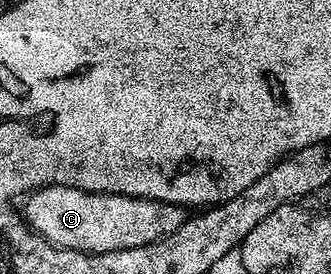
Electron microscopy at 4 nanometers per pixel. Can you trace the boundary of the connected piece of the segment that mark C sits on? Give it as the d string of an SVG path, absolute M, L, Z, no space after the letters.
M49 184L26 197L21 215L31 231L58 248L98 254L126 248L140 248L173 234L183 225L185 212L178 204L166 204L136 196L108 192L82 192L76 188Z

